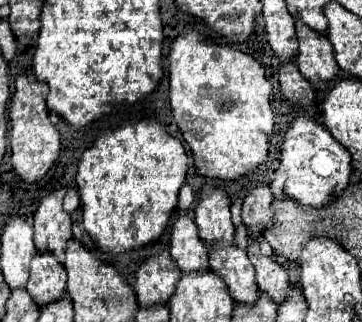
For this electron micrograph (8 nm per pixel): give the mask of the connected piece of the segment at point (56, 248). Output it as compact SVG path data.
M56 188L48 196L44 196L34 212L34 244L36 248L50 250L64 262L66 242L72 238L72 222L70 214L62 208L62 198L66 188Z

